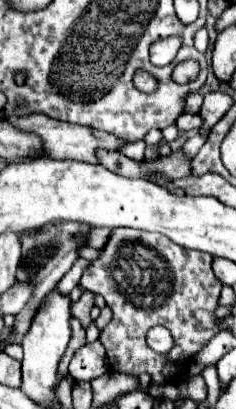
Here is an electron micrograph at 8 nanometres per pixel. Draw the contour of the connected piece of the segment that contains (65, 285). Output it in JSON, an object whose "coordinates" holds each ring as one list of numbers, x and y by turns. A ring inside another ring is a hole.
{"coordinates":[[79,258,77,260,77,264,63,276,63,280,57,284,57,290,61,290,63,294,69,294,77,284,79,284,79,280,81,280,81,274,89,268,89,260,85,260,85,258]]}

